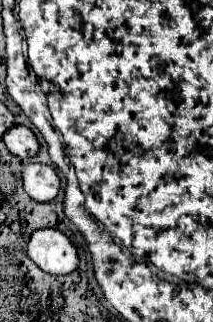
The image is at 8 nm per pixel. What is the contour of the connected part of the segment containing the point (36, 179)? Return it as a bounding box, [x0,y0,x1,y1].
[22,162,60,202]

